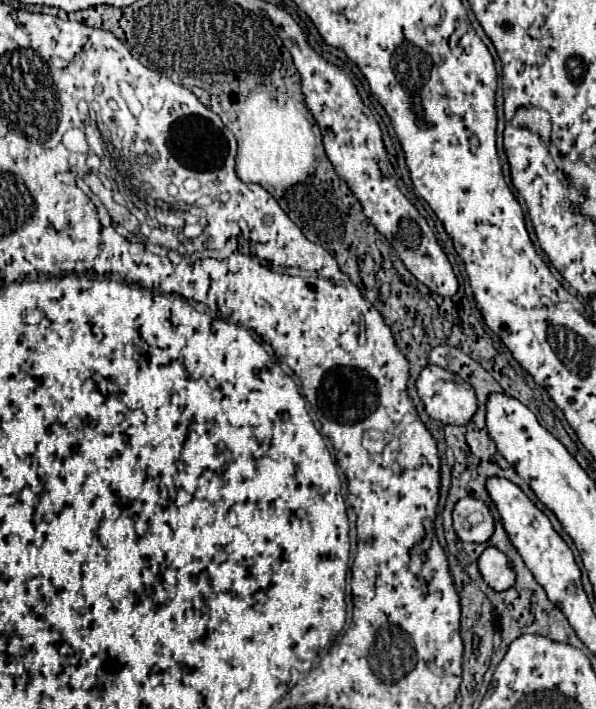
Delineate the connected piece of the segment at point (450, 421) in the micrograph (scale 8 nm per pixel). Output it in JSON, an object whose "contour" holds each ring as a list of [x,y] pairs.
{"contour":[[[427,365],[419,373],[415,387],[417,387],[417,395],[421,397],[421,401],[425,405],[427,415],[443,425],[465,425],[473,417],[473,411],[477,411],[477,399],[475,399],[473,387],[469,383],[465,383],[461,377],[453,375],[451,371],[445,371],[443,367]]]}

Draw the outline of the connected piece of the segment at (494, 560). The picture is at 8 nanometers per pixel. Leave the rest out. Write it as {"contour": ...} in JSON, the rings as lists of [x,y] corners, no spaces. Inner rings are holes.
{"contour":[[[487,547],[479,555],[479,573],[493,591],[507,591],[515,583],[515,571],[505,553],[497,547]]]}

